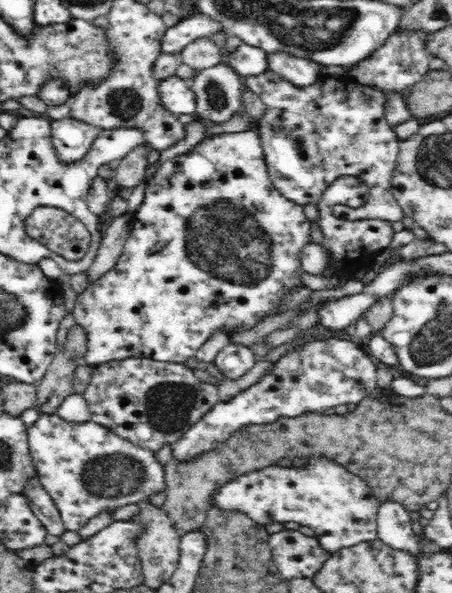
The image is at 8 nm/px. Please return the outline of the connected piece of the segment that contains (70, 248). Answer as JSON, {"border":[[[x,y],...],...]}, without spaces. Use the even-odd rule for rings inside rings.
{"border":[[[57,207],[33,209],[23,221],[23,230],[38,244],[70,261],[82,259],[90,247],[91,235],[86,224]]]}

